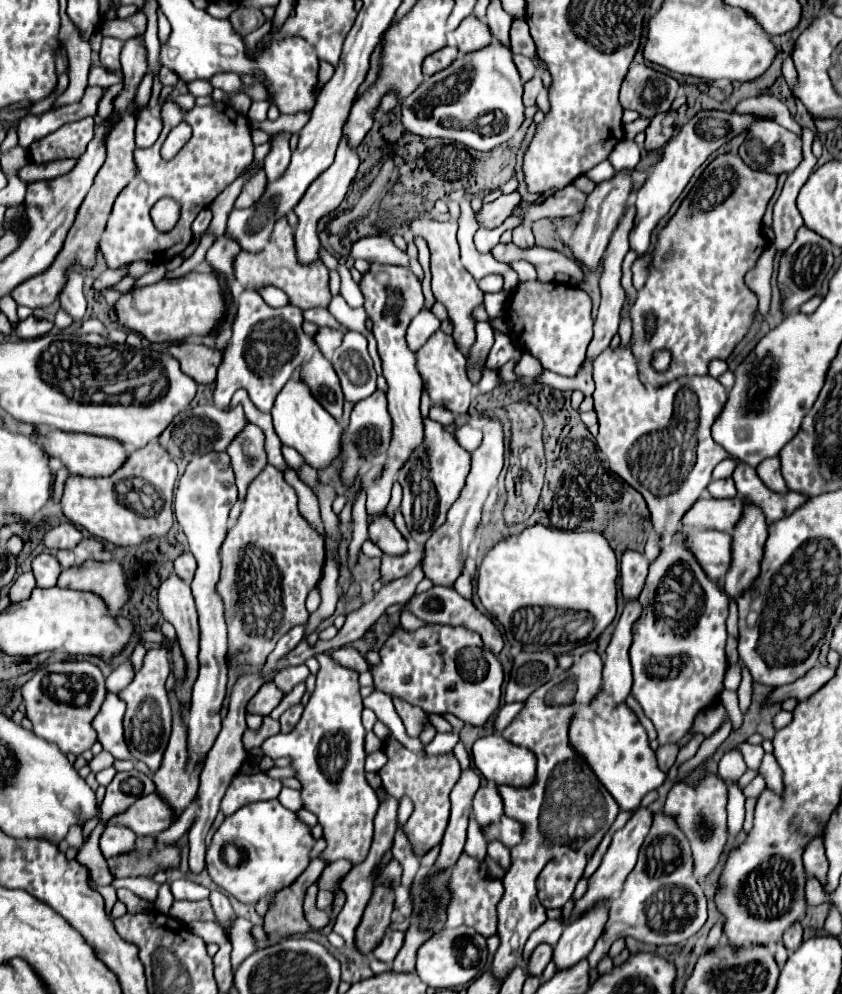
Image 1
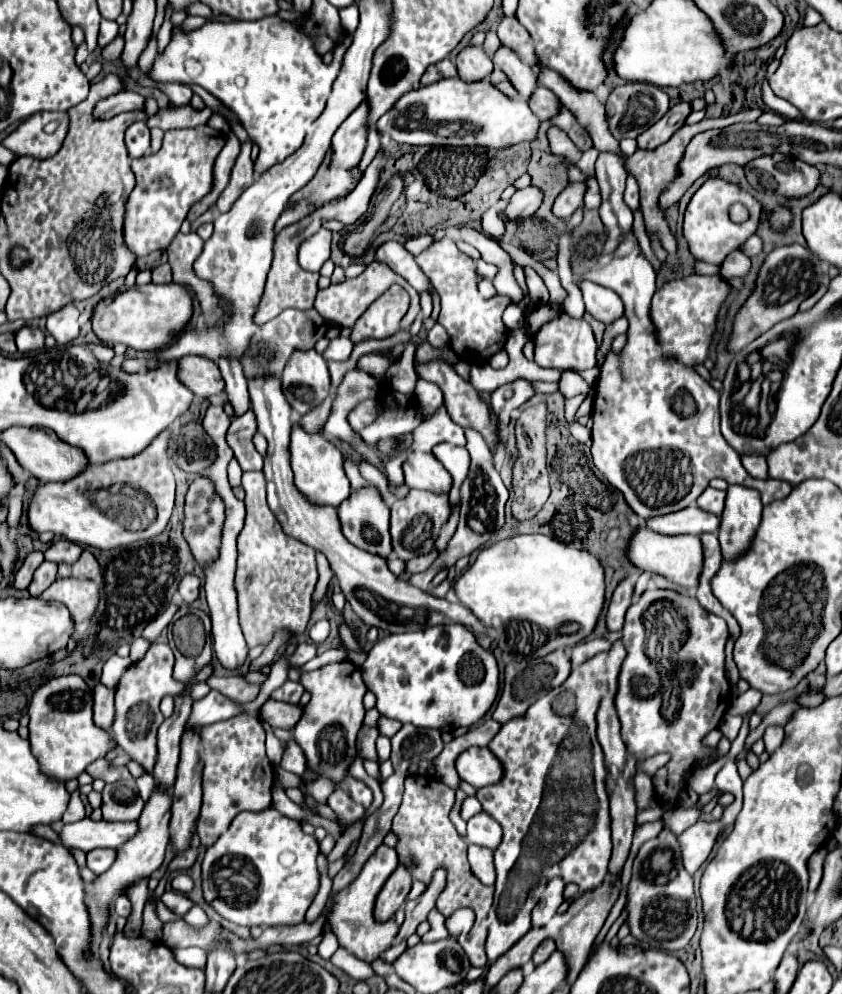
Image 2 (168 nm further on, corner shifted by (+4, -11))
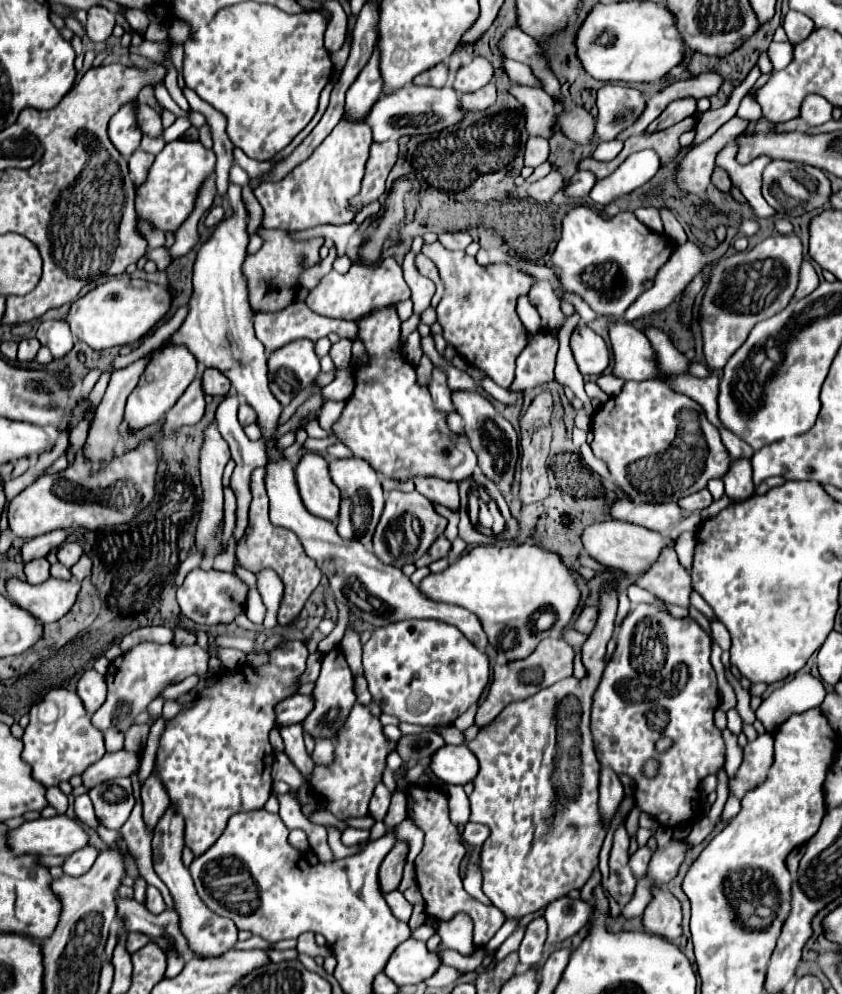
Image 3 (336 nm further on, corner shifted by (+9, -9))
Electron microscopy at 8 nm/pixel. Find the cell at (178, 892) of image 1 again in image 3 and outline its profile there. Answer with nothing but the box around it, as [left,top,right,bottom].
[143,885,165,913]

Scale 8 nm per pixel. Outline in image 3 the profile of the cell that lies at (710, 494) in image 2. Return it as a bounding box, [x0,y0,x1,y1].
[677,489,713,511]

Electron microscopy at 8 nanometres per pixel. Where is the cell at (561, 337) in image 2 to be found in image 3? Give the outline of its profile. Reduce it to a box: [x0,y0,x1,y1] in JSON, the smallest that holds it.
[571,325,611,375]

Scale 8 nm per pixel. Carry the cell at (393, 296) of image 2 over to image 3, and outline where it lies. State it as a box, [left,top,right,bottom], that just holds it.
[331,307,477,483]

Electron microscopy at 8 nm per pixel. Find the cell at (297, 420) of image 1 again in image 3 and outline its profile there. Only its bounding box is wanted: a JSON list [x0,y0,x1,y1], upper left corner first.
[295,453,339,521]

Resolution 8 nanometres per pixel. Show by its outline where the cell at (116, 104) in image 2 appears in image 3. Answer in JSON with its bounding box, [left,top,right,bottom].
[137,103,163,137]

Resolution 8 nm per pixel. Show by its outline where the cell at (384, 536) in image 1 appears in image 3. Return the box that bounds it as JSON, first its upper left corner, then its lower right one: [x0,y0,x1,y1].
[329,457,385,547]

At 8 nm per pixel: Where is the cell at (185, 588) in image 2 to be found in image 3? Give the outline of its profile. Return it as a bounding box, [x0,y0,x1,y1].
[177,569,249,625]

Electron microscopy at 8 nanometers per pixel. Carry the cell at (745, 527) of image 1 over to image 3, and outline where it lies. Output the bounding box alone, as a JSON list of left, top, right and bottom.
[723,459,753,503]

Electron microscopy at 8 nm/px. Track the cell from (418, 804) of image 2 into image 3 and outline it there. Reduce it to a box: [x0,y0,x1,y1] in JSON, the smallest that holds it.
[407,785,505,947]

